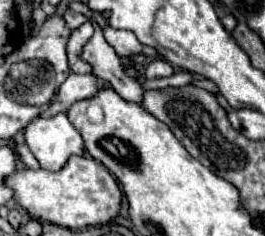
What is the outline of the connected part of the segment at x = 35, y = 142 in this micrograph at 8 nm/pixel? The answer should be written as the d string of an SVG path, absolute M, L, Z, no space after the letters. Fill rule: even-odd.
M65 113L29 121L25 127L25 143L47 171L59 171L71 155L85 153L85 141Z

